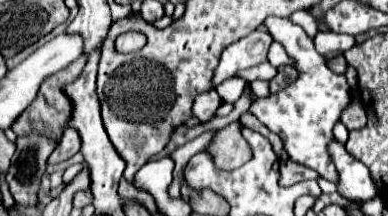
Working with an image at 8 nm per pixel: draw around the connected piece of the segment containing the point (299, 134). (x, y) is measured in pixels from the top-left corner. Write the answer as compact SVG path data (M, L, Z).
M269 16L265 20L265 26L273 40L283 44L287 54L295 58L299 78L277 94L269 94L267 98L255 98L249 112L255 114L271 132L275 132L283 140L283 146L293 162L313 168L323 178L337 184L337 168L327 154L327 142L333 138L333 124L341 116L343 108L351 102L347 78L343 74L331 72L325 66L325 58L315 50L313 40L303 32L301 26L293 24L289 18Z

